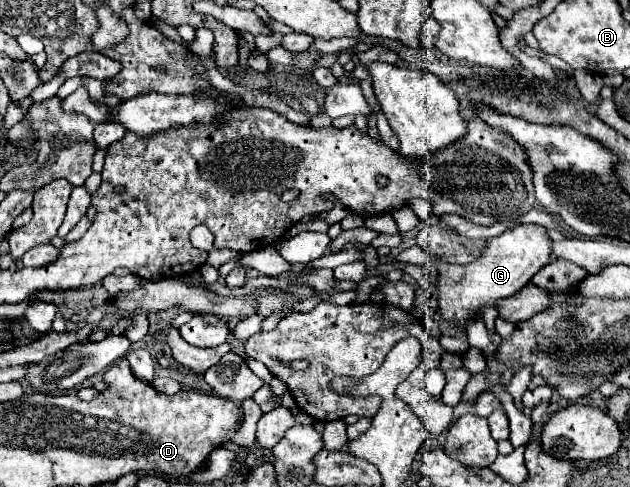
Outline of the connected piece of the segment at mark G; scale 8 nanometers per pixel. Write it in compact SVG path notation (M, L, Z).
M526 224L490 238L482 256L472 264L440 264L436 278L436 296L442 318L466 330L472 320L482 316L482 308L496 306L500 300L518 294L530 282L530 278L548 262L552 262L552 242L546 230L542 226Z

